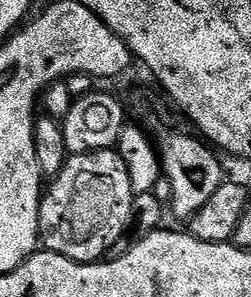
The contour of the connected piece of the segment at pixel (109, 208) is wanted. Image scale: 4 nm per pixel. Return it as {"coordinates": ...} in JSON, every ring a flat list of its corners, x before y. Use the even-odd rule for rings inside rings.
{"coordinates":[[116,148,94,153,74,153,66,156,65,166,48,182,39,207,39,241,50,253,58,253,72,261,97,263,113,246,115,239,125,233,131,219,131,207,135,194,131,187,131,175,127,163,123,163]]}

